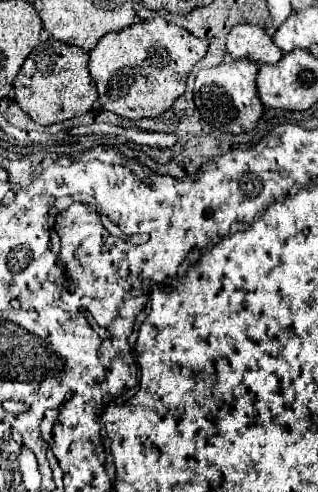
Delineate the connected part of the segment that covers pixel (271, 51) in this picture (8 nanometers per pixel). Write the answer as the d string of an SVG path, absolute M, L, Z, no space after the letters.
M236 24L226 40L226 50L232 58L248 58L260 64L276 64L282 58L282 50L276 48L264 28L254 24Z

